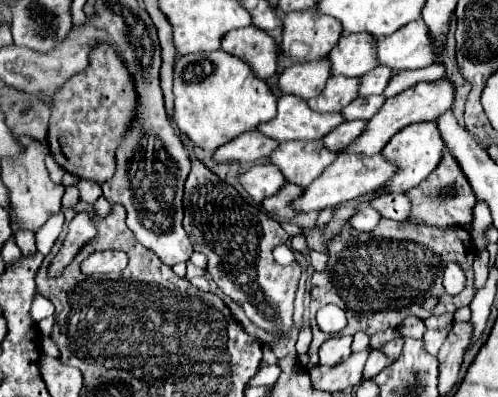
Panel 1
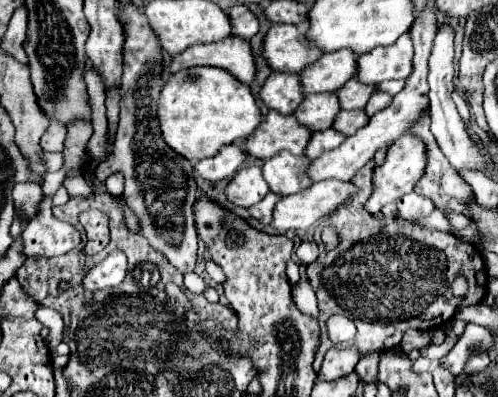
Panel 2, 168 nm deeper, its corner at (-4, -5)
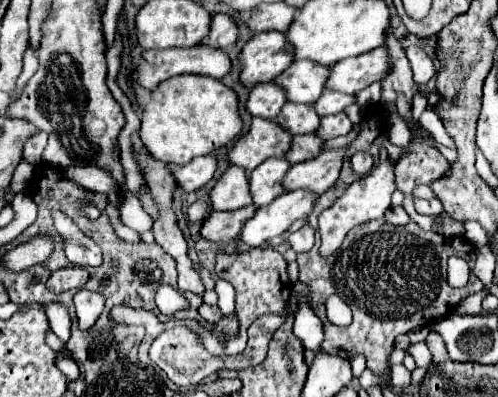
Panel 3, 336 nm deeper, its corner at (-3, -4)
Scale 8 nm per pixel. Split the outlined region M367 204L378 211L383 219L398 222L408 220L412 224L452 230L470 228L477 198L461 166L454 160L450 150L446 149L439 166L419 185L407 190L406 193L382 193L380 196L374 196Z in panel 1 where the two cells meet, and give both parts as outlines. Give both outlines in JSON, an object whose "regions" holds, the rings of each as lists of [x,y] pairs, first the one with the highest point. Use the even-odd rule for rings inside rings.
{"regions":[[[[448,149],[444,150],[439,166],[419,185],[407,190],[405,196],[410,201],[408,222],[412,224],[422,224],[442,230],[469,229],[471,226],[477,198],[470,188],[467,176]]],[[[382,193],[380,196],[374,196],[367,204],[375,211],[378,211],[383,219],[398,222],[408,220],[410,201],[405,193]]]]}

